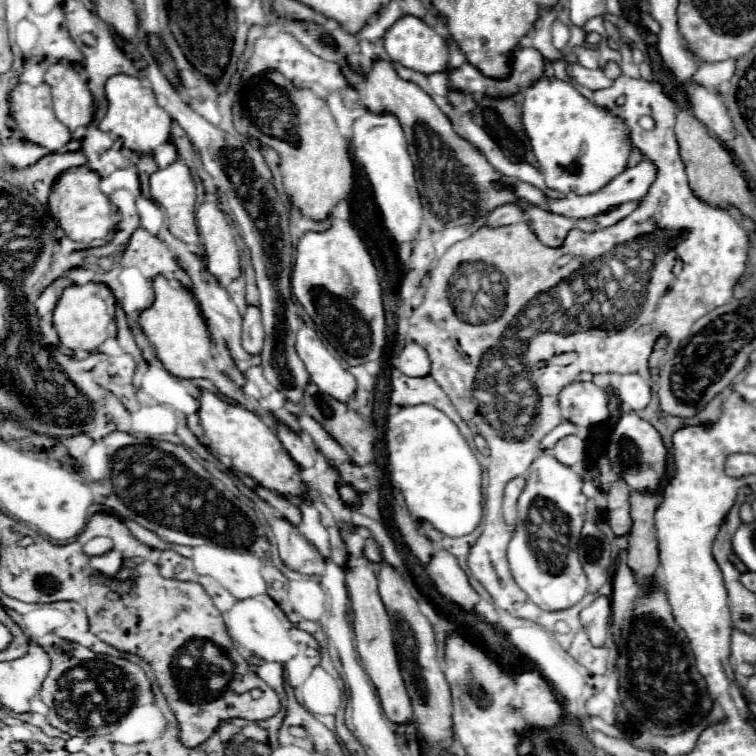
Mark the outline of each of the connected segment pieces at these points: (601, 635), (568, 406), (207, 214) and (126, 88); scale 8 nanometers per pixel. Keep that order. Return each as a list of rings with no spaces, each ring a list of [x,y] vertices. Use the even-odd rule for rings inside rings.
[[[598,596],[588,608],[582,610],[580,618],[594,646],[604,644],[610,630],[610,616],[612,616],[612,604],[608,596]]]
[[[574,382],[560,396],[562,416],[578,426],[594,426],[608,418],[608,398],[602,388],[592,382]]]
[[[204,202],[196,210],[196,226],[206,248],[208,270],[220,280],[228,282],[240,276],[240,256],[236,240],[224,212],[214,202]]]
[[[124,74],[112,76],[106,82],[106,100],[108,100],[108,110],[100,120],[98,128],[118,136],[124,148],[130,148],[138,154],[152,154],[158,146],[168,142],[172,118],[166,110],[158,106],[152,88],[142,78]]]

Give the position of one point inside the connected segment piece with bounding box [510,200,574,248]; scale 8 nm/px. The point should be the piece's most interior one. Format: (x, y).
(551, 229)

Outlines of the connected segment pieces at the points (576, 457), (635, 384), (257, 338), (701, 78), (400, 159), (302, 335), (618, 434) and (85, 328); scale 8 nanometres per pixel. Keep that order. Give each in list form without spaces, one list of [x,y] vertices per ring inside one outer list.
[[[566,436],[550,450],[550,454],[566,466],[574,466],[584,460],[584,450],[584,442],[578,436]]]
[[[616,374],[612,388],[620,396],[624,410],[642,410],[652,398],[650,382],[640,374]]]
[[[248,306],[248,312],[244,316],[244,332],[242,332],[242,346],[248,354],[260,354],[264,344],[264,332],[262,332],[262,318],[259,308]]]
[[[726,60],[726,62],[712,62],[702,66],[696,74],[694,74],[694,82],[698,84],[706,84],[706,88],[716,88],[724,82],[730,80],[730,76],[734,76],[734,68],[736,62],[734,60]]]
[[[366,112],[352,124],[352,148],[356,162],[366,170],[368,180],[372,184],[376,202],[382,210],[384,224],[388,234],[398,242],[414,242],[420,220],[422,220],[422,206],[420,194],[414,180],[414,164],[410,154],[406,152],[406,138],[400,128],[400,122],[390,112]]]
[[[304,326],[298,332],[296,350],[310,374],[310,380],[322,392],[344,404],[354,398],[356,378],[340,366],[340,362],[326,350],[326,346],[320,342],[318,334],[312,328]]]
[[[624,414],[612,436],[610,436],[610,444],[608,444],[608,460],[612,464],[612,470],[618,478],[622,478],[626,482],[626,486],[632,492],[642,492],[642,494],[656,494],[660,484],[662,484],[662,476],[666,472],[666,462],[668,462],[668,450],[662,442],[660,432],[646,420],[634,416],[634,414]]]
[[[92,284],[86,286],[70,286],[62,292],[58,306],[54,310],[54,328],[60,336],[60,342],[70,348],[82,348],[88,352],[94,352],[110,334],[114,328],[114,316],[108,312],[106,302],[94,292]]]

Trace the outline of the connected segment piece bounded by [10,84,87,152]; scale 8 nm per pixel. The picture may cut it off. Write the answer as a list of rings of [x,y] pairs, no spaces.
[[[18,84],[12,94],[10,94],[10,112],[18,124],[18,128],[22,130],[22,134],[26,136],[26,140],[40,144],[44,148],[48,148],[50,152],[58,152],[64,144],[68,144],[71,140],[80,140],[86,134],[87,126],[76,128],[76,130],[68,130],[56,116],[54,116],[54,108],[52,108],[52,96],[50,96],[50,86],[48,84],[40,84],[40,86],[30,86],[30,84]]]

